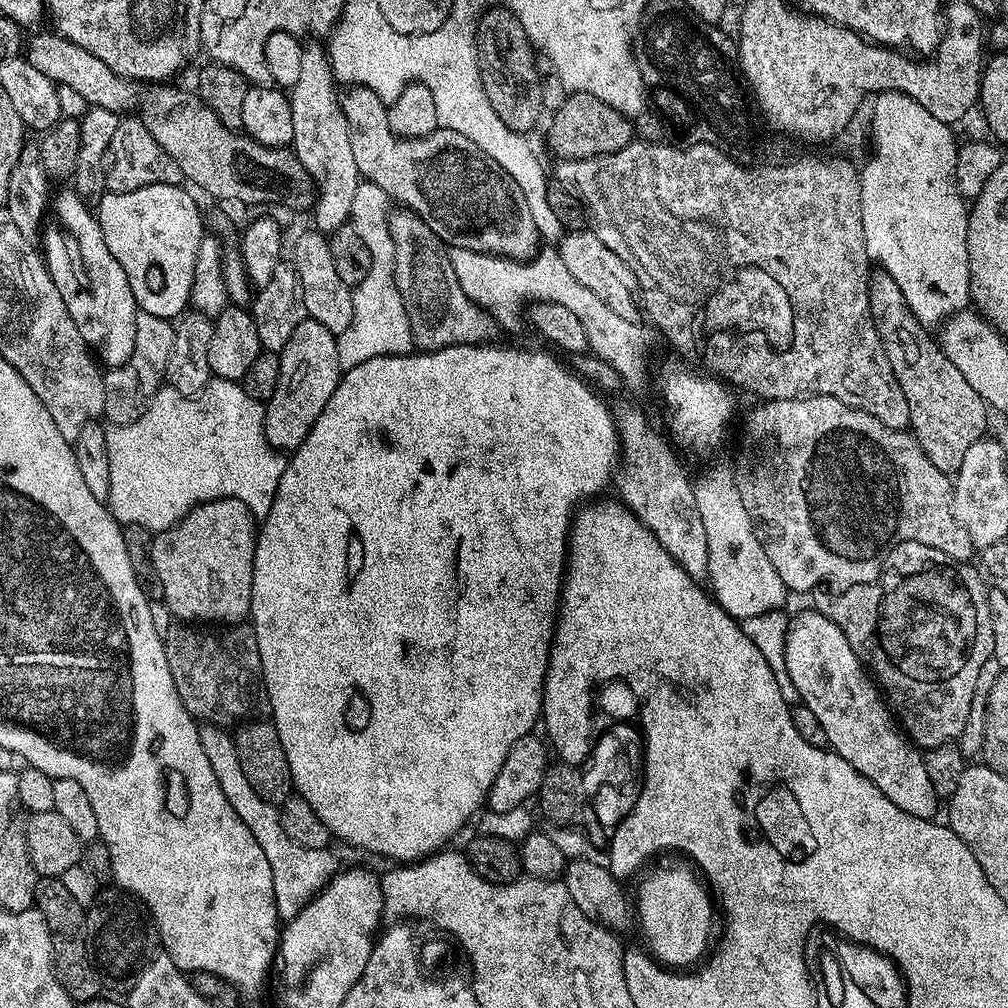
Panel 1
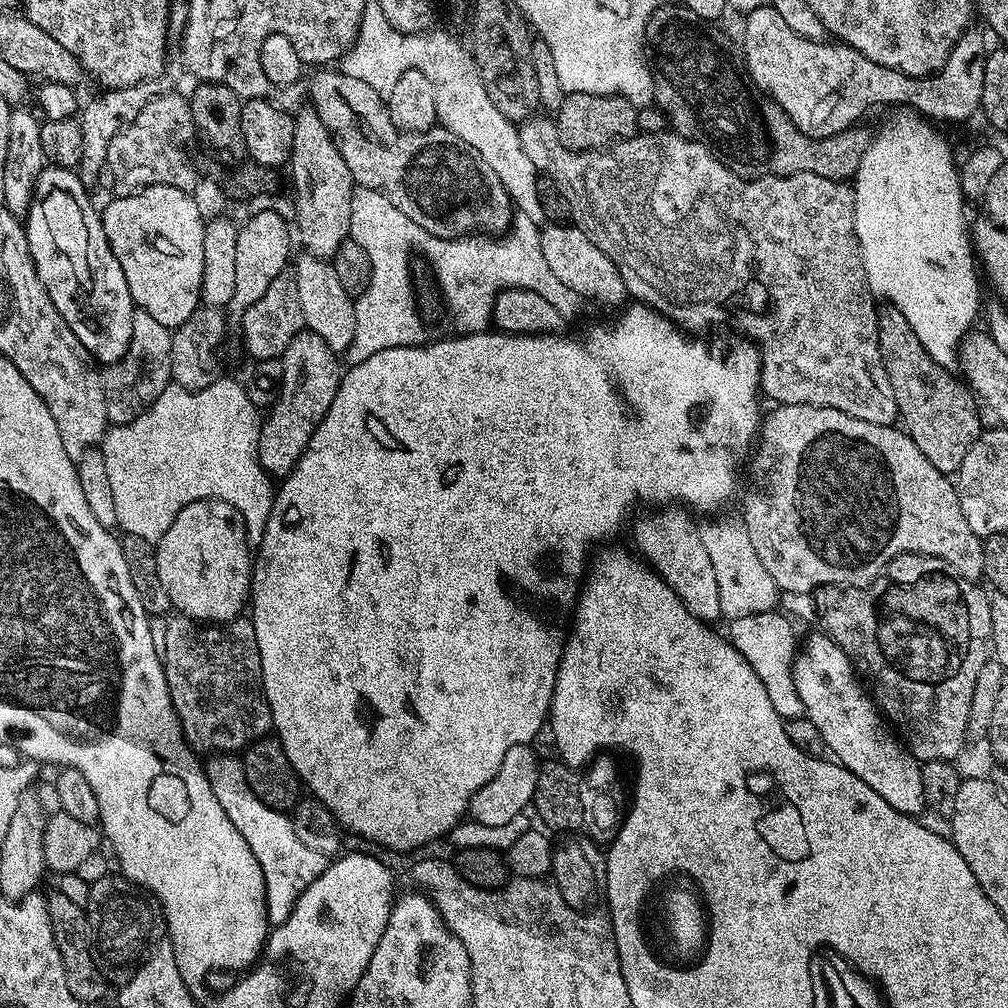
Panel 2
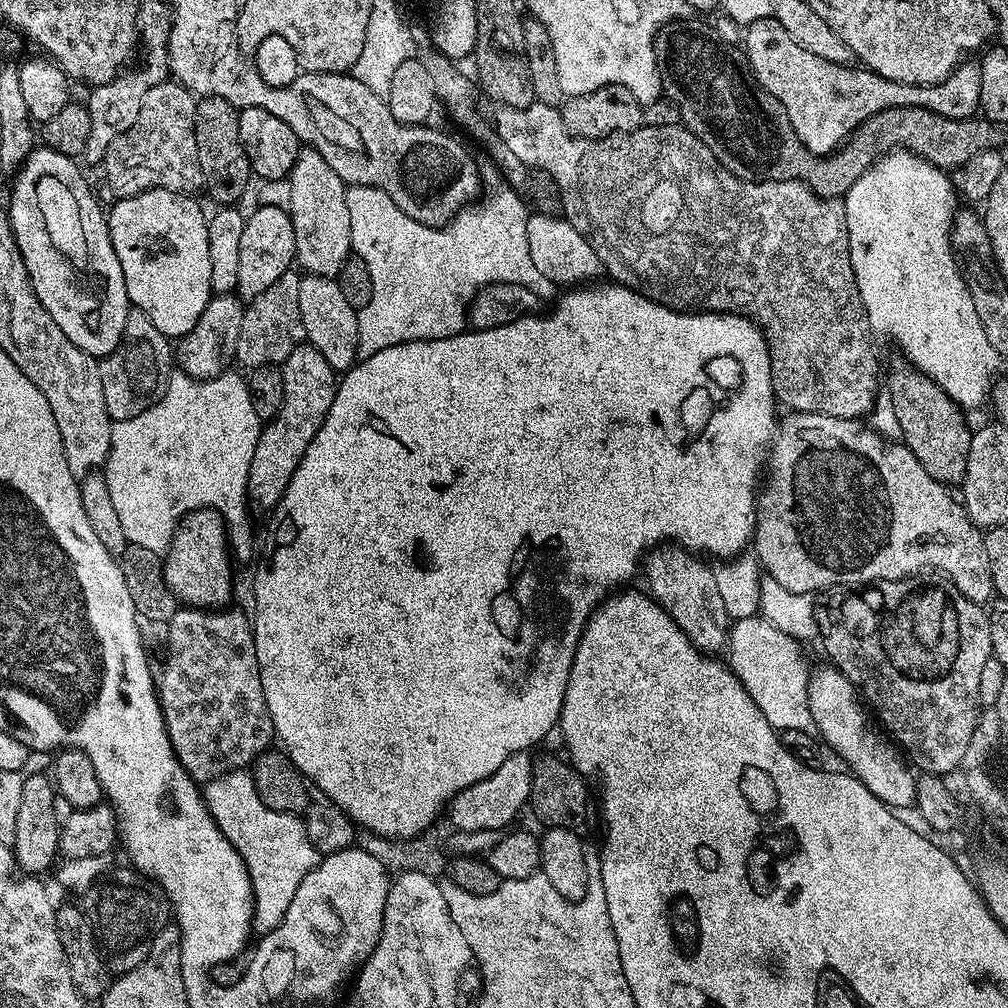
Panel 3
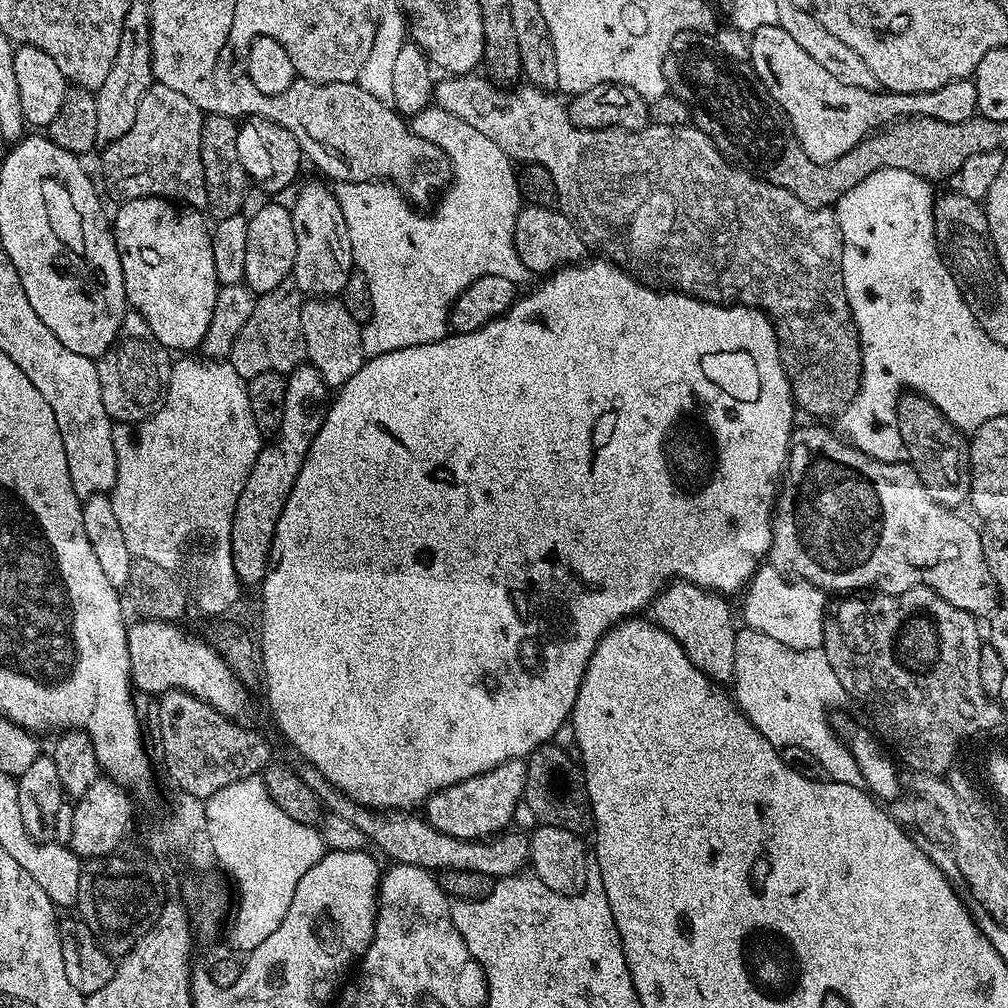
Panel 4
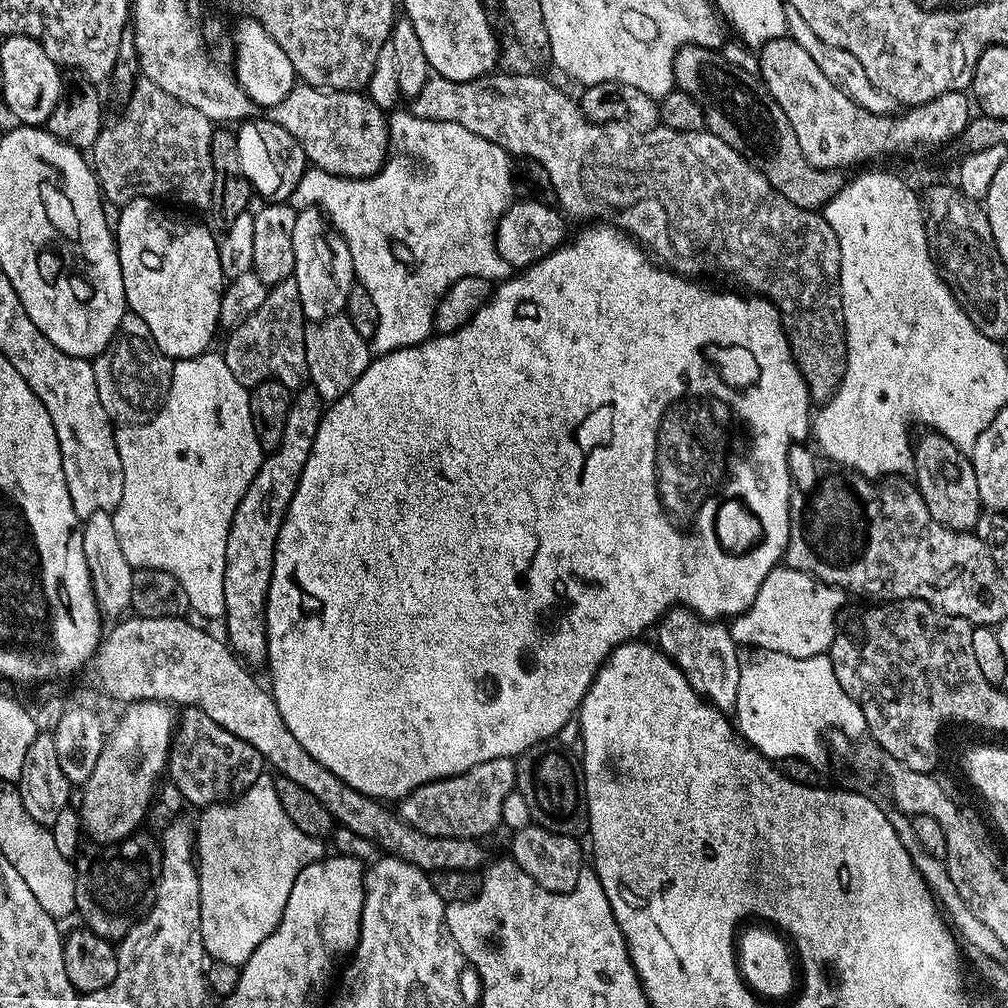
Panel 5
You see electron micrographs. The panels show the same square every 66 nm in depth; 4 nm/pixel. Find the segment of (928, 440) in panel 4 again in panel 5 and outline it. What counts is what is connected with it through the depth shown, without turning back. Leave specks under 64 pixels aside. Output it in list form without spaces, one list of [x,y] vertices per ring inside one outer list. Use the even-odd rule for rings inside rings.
[[[928,430],[923,434],[925,436],[914,444],[912,478],[916,480],[917,492],[940,525],[956,532],[973,531],[981,518],[982,505],[971,459],[941,432]]]

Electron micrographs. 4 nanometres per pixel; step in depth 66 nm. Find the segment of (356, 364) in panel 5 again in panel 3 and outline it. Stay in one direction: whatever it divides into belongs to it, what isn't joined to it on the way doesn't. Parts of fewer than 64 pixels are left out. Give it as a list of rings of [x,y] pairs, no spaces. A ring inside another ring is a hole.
[[[330,276],[300,277],[298,290],[298,310],[302,314],[302,326],[307,343],[330,362],[333,372],[343,374],[358,359],[358,312],[346,302],[340,289],[339,279]]]

